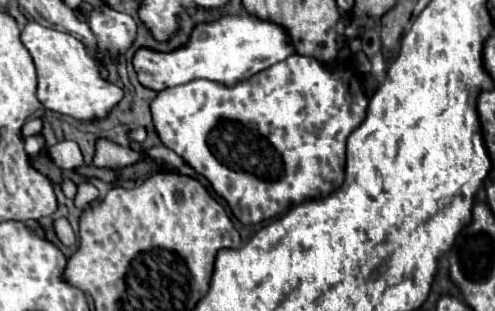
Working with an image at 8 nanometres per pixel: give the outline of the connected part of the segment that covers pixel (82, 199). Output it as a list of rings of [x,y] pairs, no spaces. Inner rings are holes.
[[[83,181],[77,185],[77,195],[75,195],[75,207],[83,209],[89,203],[93,203],[99,197],[99,191],[95,185],[91,185],[89,181]]]

